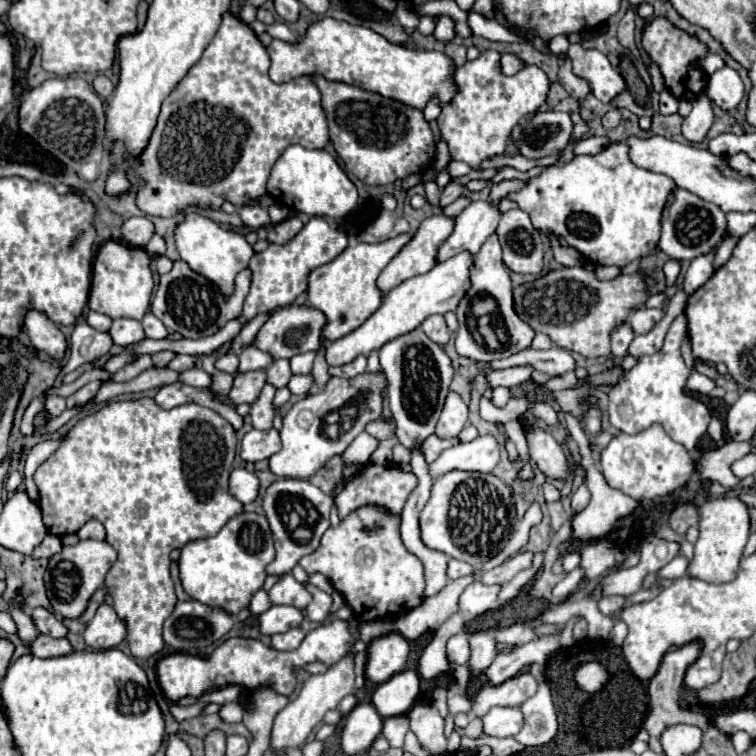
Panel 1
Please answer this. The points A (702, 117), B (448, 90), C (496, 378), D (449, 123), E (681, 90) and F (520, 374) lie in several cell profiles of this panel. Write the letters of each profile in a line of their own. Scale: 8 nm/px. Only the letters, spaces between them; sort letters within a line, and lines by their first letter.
A
B
C F
D
E

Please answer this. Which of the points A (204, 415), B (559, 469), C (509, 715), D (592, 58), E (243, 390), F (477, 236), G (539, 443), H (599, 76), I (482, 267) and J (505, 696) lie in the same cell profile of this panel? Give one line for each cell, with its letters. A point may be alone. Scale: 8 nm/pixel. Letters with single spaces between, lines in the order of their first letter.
A
B G
C
D H
E
F
I
J

